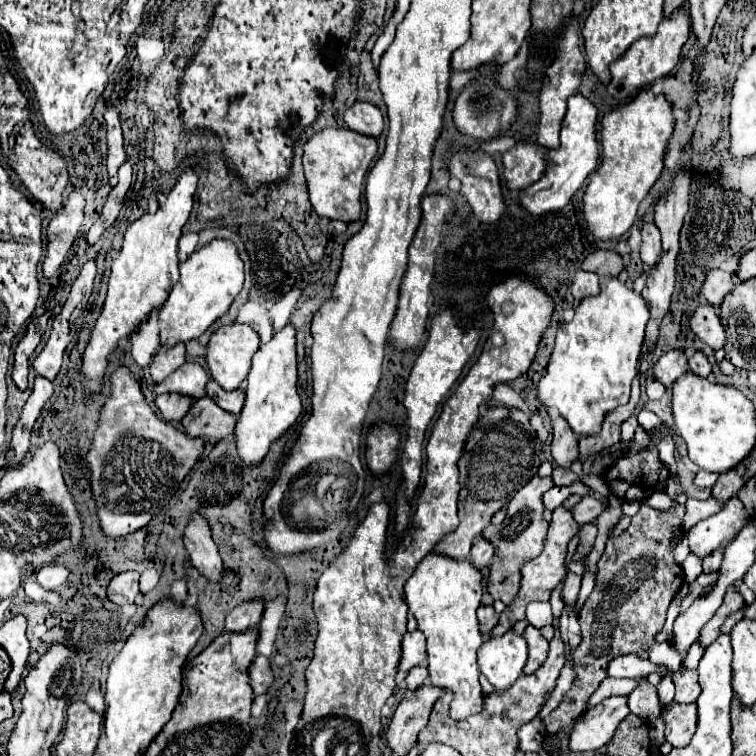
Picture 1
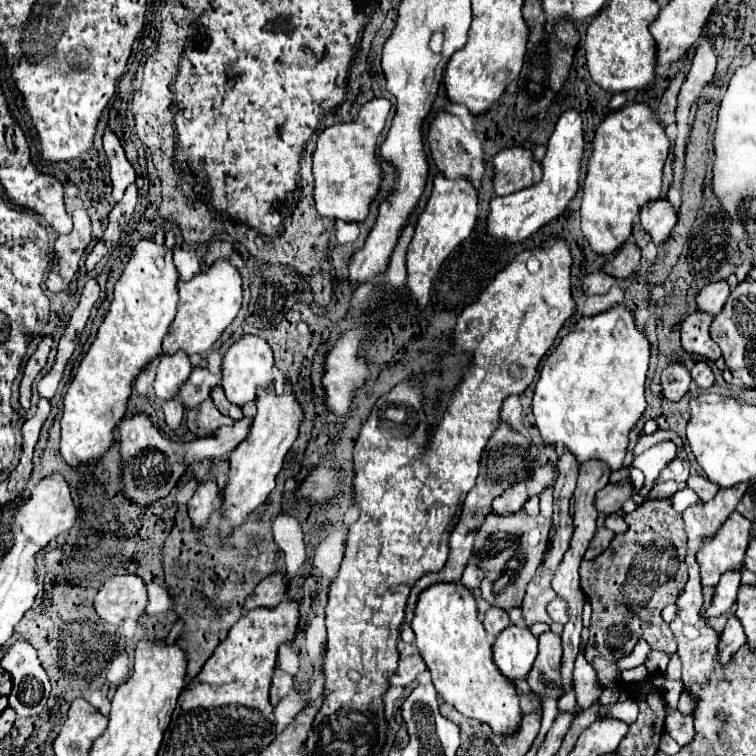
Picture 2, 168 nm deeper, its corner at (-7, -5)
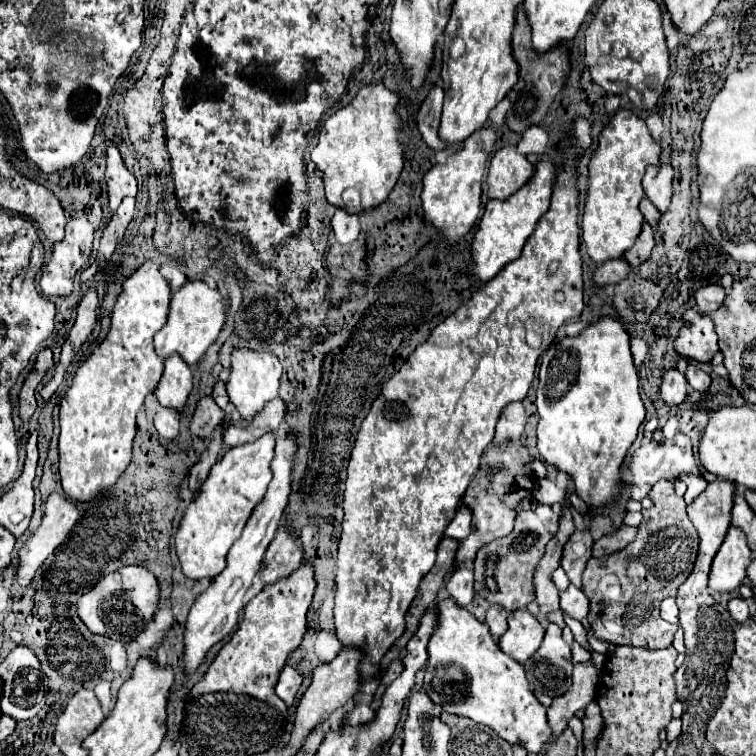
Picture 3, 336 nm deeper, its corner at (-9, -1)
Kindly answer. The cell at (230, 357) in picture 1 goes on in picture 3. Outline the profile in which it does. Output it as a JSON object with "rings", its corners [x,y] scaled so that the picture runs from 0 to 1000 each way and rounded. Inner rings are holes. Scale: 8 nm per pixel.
{"rings":[[[315,462],[307,467],[307,488],[304,488],[304,501],[302,501],[302,522],[304,530],[312,536],[315,549],[323,557],[333,557],[347,538],[368,525],[368,509],[370,509],[370,499],[373,499],[373,483],[368,478],[368,472],[362,472],[360,467],[339,467],[339,464],[325,464],[325,462]]]}

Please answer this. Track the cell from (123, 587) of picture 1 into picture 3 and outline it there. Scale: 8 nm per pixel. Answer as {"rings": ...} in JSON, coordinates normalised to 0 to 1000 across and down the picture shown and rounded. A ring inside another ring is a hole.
{"rings":[[[169,747],[140,761],[132,771],[127,771],[119,782],[114,782],[103,792],[101,808],[119,837],[169,851],[188,837],[196,821],[201,821],[209,806],[209,792],[212,792],[212,779],[206,763],[185,747]]]}

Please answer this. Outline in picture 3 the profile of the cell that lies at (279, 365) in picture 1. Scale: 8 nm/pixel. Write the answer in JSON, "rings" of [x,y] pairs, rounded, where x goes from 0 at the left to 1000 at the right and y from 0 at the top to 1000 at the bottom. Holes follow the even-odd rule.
{"rings":[[[349,575],[336,586],[323,586],[302,594],[296,604],[286,615],[280,615],[275,631],[257,652],[254,665],[243,673],[230,710],[233,734],[241,747],[241,758],[249,766],[286,766],[286,761],[299,750],[302,726],[312,713],[317,713],[317,705],[323,702],[333,673],[344,665],[360,634],[360,599],[362,578]]]}

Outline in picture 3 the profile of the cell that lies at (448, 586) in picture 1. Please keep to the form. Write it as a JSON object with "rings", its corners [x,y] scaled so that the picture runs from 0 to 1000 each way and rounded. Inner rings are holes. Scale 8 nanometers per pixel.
{"rings":[[[598,792],[579,795],[582,806],[582,821],[574,843],[566,851],[566,880],[563,880],[563,917],[566,922],[585,935],[585,940],[601,943],[606,948],[624,951],[630,956],[638,956],[648,962],[656,972],[661,972],[675,985],[688,985],[698,996],[714,999],[714,993],[728,985],[730,980],[730,964],[722,954],[722,935],[706,922],[698,898],[693,896],[693,885],[685,874],[677,874],[667,861],[659,858],[659,851],[651,845],[646,829],[635,824],[630,816],[624,816],[622,808],[608,806],[606,800],[598,800]]]}

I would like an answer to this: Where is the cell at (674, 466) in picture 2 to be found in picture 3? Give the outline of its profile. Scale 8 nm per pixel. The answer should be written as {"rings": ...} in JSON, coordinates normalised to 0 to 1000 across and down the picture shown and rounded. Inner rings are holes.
{"rings":[[[894,573],[889,581],[878,581],[876,586],[868,586],[862,583],[860,589],[852,589],[847,591],[841,599],[839,599],[839,607],[836,607],[836,631],[839,631],[839,642],[836,642],[836,660],[847,663],[852,660],[860,647],[873,636],[873,634],[884,634],[884,636],[894,636],[899,634],[899,628],[929,628],[926,618],[923,618],[923,610],[918,604],[918,597],[915,597],[915,586],[913,586],[913,578],[905,575],[905,573]]]}

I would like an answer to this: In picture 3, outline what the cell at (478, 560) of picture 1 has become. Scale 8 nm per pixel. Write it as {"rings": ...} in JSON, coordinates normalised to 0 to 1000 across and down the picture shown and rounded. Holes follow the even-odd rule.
{"rings":[[[603,753],[595,766],[590,769],[590,782],[595,787],[595,792],[606,800],[606,803],[619,803],[624,798],[627,790],[627,779],[624,779],[624,755],[622,753]]]}

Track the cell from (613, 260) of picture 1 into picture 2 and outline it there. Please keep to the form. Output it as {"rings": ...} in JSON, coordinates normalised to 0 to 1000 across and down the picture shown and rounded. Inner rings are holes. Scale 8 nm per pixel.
{"rings":[[[828,321],[825,332],[817,332],[815,340],[796,353],[796,358],[804,361],[807,366],[828,369],[841,358],[844,348],[847,348],[847,329],[839,321]]]}

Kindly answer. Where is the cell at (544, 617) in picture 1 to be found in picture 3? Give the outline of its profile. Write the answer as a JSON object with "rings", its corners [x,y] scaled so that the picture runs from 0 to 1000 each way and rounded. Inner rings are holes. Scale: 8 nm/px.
{"rings":[[[754,774],[746,784],[741,784],[741,803],[754,816],[767,821],[767,819],[772,819],[778,813],[780,795],[778,795],[778,790],[762,774]]]}

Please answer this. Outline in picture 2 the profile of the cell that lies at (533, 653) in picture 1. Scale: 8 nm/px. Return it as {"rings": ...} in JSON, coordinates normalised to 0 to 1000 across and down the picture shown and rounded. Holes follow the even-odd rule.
{"rings":[[[722,835],[712,843],[712,869],[706,874],[704,888],[698,890],[696,901],[704,914],[714,917],[720,922],[720,948],[717,948],[717,962],[714,970],[722,972],[725,964],[730,962],[733,951],[738,948],[738,935],[735,927],[743,919],[741,917],[741,869],[743,869],[743,853],[741,843],[733,840],[730,835]]]}

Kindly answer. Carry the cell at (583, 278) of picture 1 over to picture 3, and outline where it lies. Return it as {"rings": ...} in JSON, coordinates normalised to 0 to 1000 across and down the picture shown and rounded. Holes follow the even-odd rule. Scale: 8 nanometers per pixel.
{"rings":[[[807,343],[807,345],[799,345],[788,361],[786,361],[786,372],[791,377],[815,377],[820,374],[823,369],[828,369],[833,361],[833,351],[828,343]]]}

